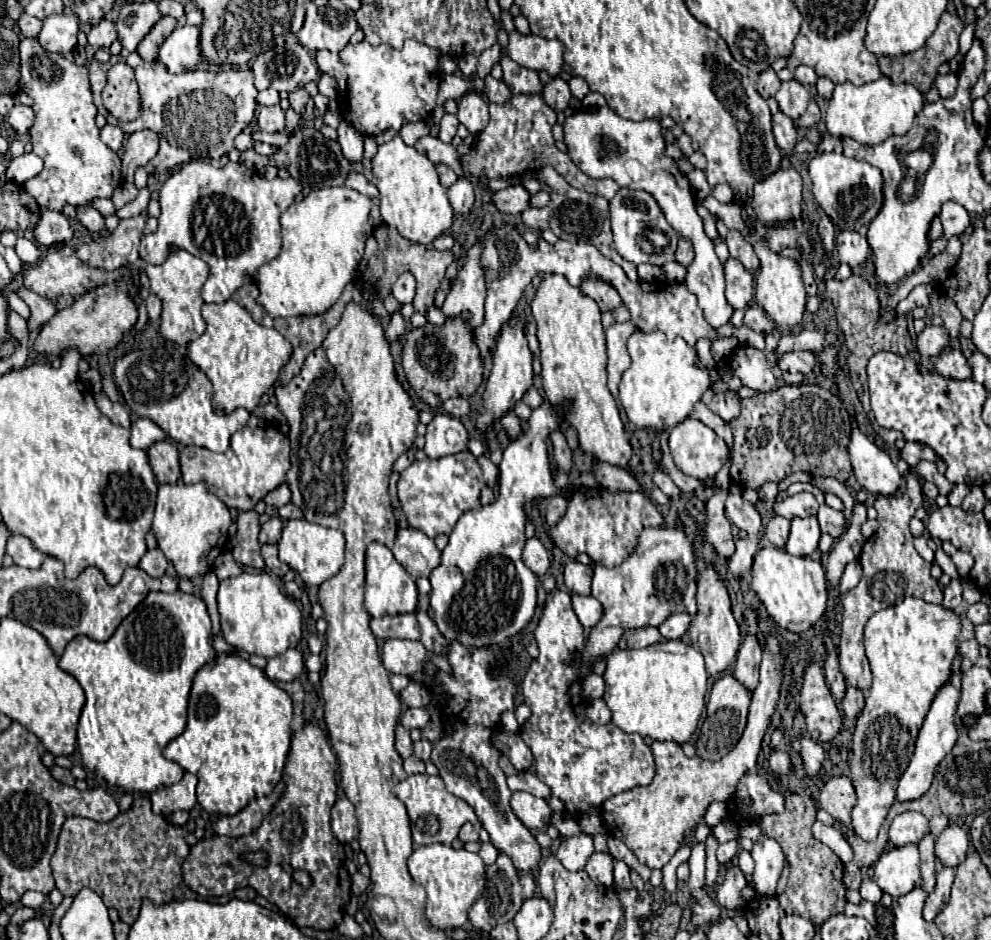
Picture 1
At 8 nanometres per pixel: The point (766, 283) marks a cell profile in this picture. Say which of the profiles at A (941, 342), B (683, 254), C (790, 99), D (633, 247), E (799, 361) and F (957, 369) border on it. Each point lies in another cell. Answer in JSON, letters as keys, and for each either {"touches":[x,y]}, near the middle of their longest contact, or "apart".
{"A":"apart","B":"apart","C":"apart","D":"apart","E":"apart","F":"apart"}

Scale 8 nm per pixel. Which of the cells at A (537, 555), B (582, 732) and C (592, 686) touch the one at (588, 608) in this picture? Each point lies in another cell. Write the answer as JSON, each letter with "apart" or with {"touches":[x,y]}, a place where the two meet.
{"A":"apart","B":{"touches":[575,614]},"C":"apart"}

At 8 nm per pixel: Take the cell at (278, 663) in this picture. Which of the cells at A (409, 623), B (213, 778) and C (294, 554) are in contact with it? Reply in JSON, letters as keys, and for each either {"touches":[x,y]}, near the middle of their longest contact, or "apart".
{"A":"apart","B":{"touches":[268,677]},"C":"apart"}

